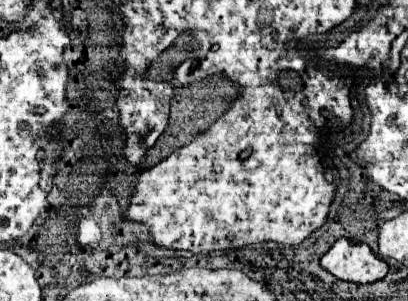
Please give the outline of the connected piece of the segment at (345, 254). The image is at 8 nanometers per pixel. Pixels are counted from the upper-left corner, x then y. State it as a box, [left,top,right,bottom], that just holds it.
[320,237,388,283]

